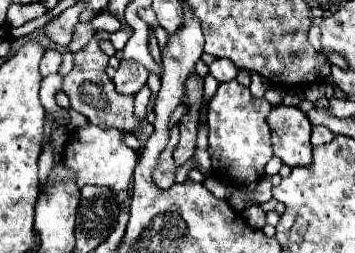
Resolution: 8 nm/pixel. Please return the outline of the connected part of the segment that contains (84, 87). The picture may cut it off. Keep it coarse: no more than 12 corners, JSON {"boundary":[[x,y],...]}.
{"boundary":[[106,32],[76,52],[62,90],[90,124],[138,134],[134,98],[106,74]]}

